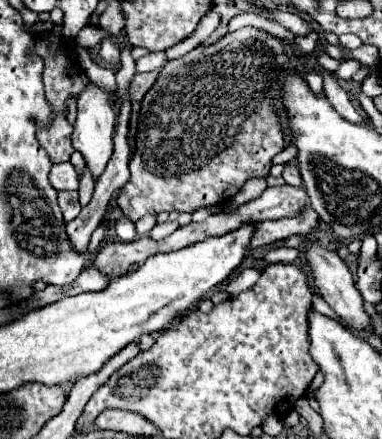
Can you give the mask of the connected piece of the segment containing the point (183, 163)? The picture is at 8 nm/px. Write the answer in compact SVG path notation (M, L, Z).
M247 26L225 34L215 44L199 44L189 54L169 60L141 102L135 152L129 162L131 178L117 194L117 204L123 214L133 222L159 212L193 214L199 208L229 202L249 178L265 178L273 166L273 156L285 148L285 132L273 106L279 74L287 70L291 60L311 56L317 42L319 32L295 36L293 42L285 42L261 28Z

